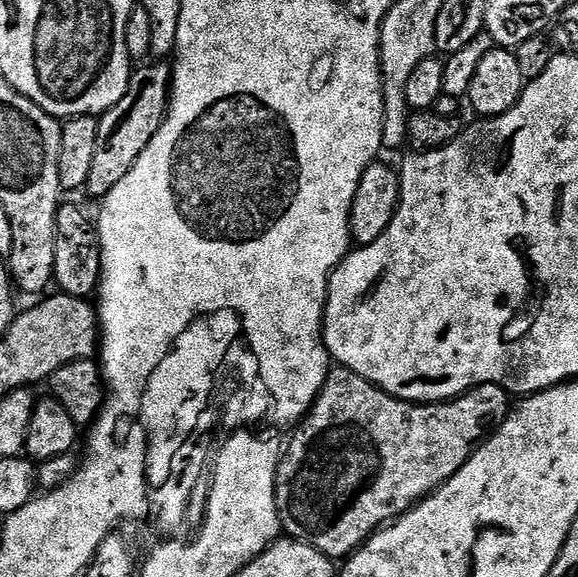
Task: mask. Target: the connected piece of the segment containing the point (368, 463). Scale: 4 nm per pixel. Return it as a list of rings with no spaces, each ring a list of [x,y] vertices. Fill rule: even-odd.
[[[341,366],[331,367],[330,376],[324,382],[318,397],[314,399],[314,405],[301,421],[300,429],[302,428],[302,432],[306,436],[299,438],[298,448],[292,449],[291,452],[289,449],[278,465],[278,477],[274,483],[274,501],[278,507],[278,522],[281,531],[289,539],[306,541],[316,550],[323,552],[325,556],[331,558],[353,556],[379,528],[403,516],[415,504],[425,500],[430,493],[436,491],[441,484],[447,484],[469,462],[470,455],[473,454],[480,441],[497,432],[499,426],[505,422],[512,408],[512,404],[509,402],[511,403],[508,394],[499,384],[481,384],[480,387],[471,388],[469,392],[441,404],[410,404],[407,400],[398,400],[394,396],[389,396],[384,390],[380,390],[372,382],[360,378],[360,374],[356,374],[352,370]]]

